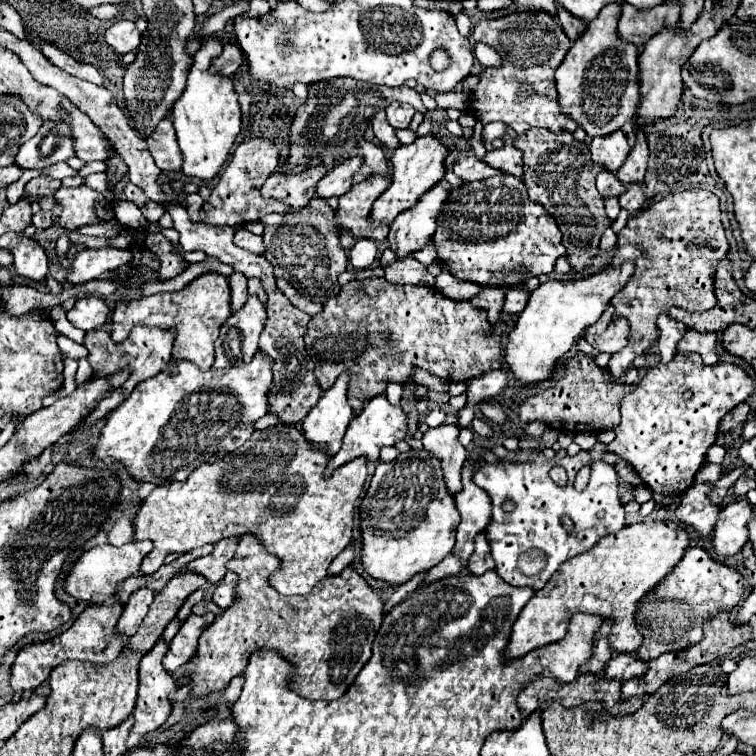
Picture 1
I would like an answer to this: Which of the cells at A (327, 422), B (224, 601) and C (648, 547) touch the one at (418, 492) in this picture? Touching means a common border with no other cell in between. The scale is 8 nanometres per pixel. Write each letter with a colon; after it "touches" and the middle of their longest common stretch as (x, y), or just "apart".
A: apart
B: apart
C: apart

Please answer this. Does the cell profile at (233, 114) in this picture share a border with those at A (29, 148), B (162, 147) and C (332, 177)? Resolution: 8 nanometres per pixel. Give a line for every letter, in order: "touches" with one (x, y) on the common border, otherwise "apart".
A: apart
B: touches (178, 143)
C: apart

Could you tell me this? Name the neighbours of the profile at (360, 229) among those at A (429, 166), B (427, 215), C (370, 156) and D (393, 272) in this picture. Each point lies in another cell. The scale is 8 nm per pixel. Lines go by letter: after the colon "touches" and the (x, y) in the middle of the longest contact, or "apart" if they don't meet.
A: touches (375, 200)
B: touches (387, 234)
C: touches (370, 175)
D: apart

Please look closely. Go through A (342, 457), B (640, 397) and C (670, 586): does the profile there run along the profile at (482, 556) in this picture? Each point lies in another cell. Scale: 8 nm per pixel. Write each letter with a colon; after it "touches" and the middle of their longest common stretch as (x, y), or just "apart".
A: apart
B: apart
C: apart

